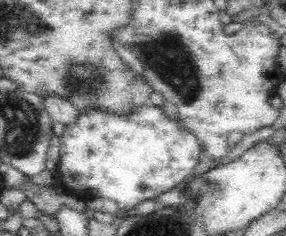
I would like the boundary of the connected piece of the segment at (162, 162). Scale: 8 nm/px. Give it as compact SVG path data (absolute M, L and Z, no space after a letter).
M138 105L130 112L118 114L101 108L78 111L75 118L64 127L58 138L59 165L54 172L56 184L85 200L103 197L116 202L118 211L132 211L142 201L155 199L160 194L177 187L193 175L195 167L203 160L198 140L184 129L179 119L170 119L162 107Z

